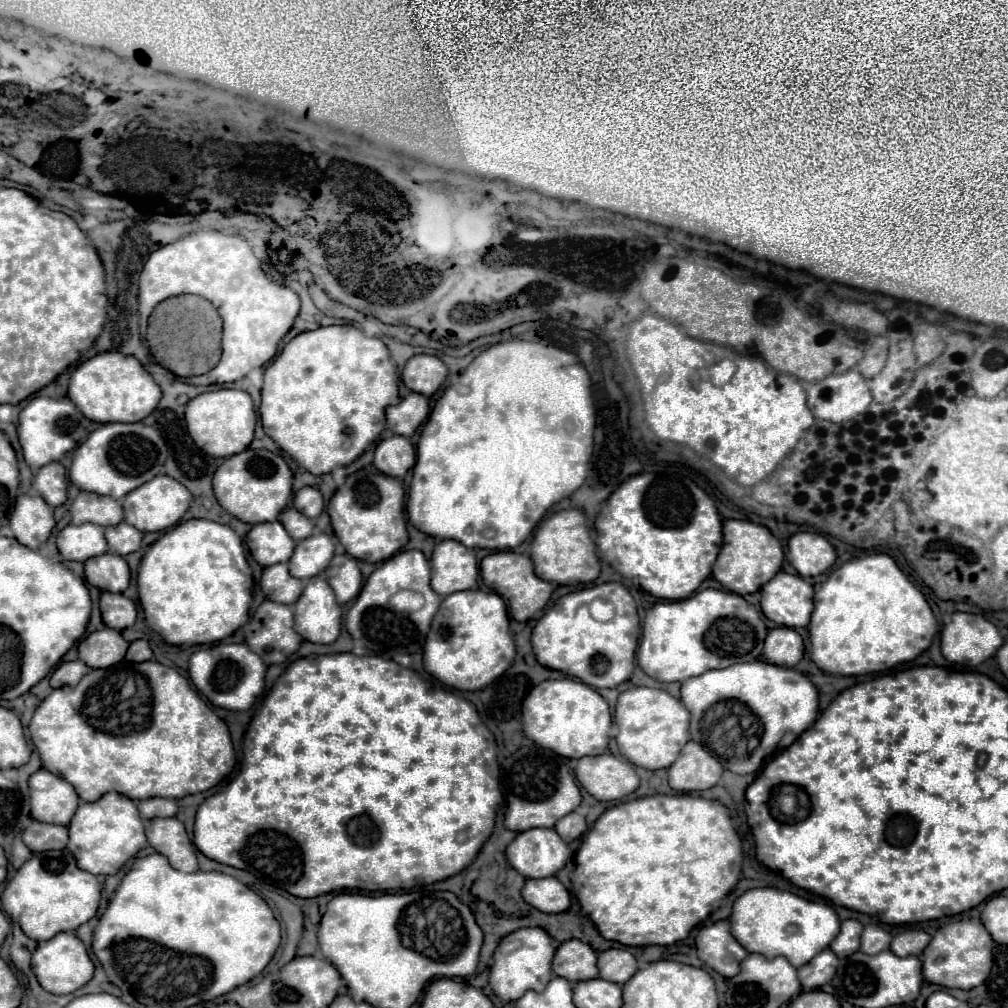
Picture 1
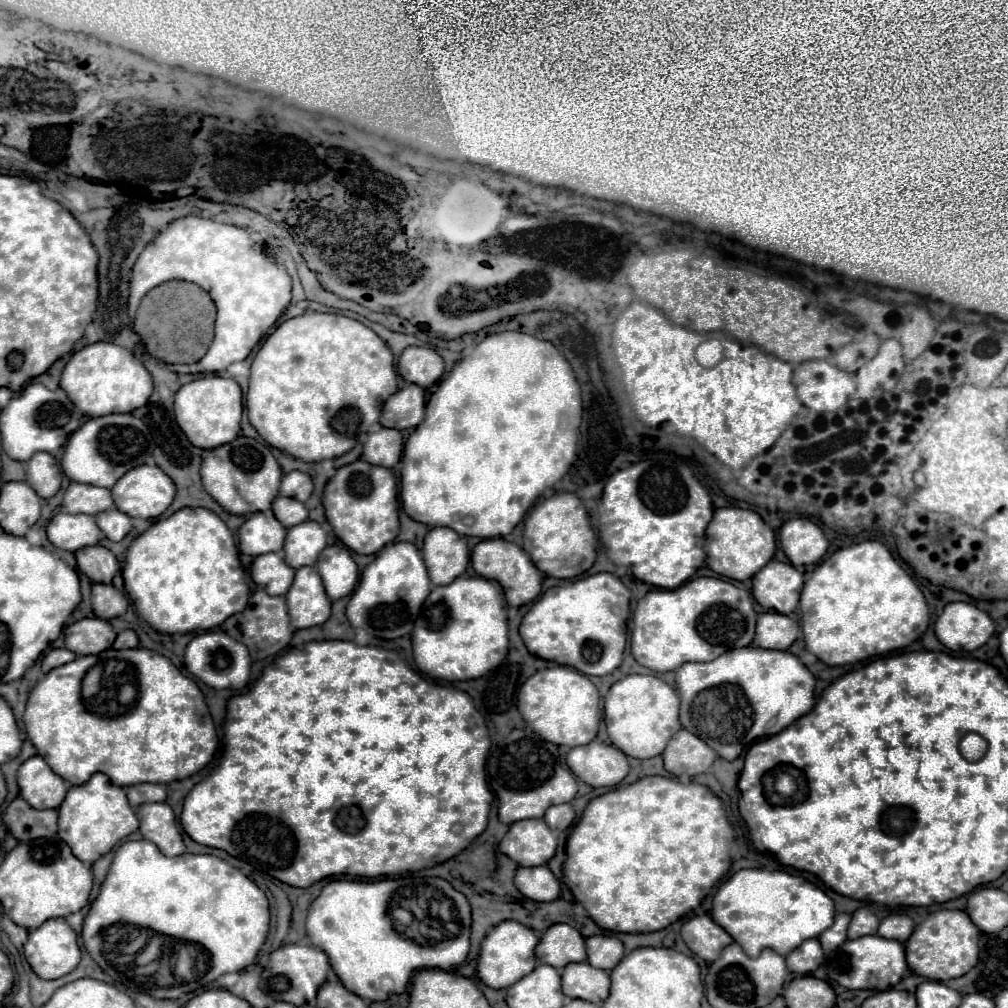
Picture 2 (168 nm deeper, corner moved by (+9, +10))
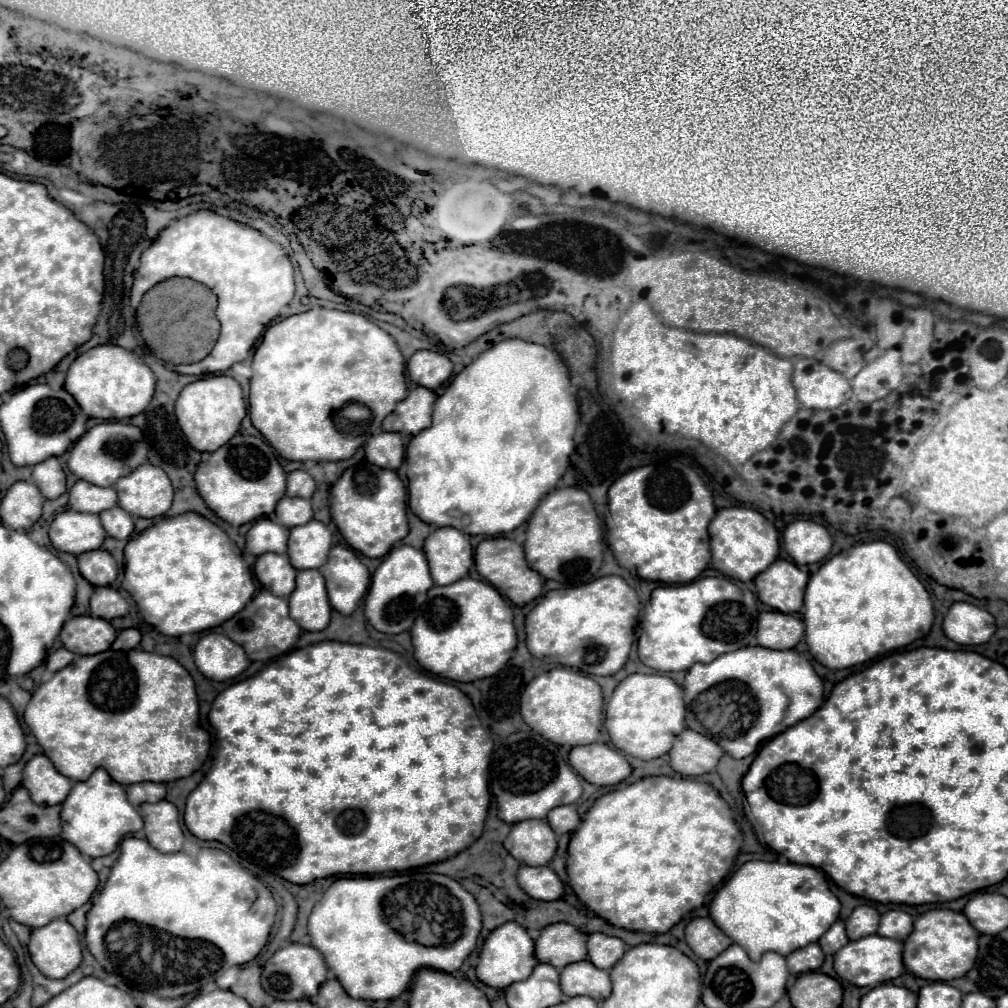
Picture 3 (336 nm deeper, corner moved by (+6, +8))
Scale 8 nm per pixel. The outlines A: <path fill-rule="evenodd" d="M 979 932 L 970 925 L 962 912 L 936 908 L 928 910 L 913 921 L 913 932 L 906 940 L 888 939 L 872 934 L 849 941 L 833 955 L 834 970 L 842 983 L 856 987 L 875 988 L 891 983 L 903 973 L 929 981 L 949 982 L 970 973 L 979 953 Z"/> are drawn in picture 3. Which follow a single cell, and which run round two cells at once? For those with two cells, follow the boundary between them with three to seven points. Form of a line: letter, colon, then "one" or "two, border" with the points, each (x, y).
A: two, border (903, 941), (902, 960), (906, 970)

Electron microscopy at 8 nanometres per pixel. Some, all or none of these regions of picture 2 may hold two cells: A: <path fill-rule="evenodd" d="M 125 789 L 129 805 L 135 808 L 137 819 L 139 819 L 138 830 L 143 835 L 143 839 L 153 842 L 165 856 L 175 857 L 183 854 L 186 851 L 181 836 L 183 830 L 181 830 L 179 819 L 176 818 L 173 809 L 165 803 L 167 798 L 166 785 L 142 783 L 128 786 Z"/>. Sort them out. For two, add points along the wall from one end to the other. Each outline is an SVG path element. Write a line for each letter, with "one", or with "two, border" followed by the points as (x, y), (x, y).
A: two, border (164, 801), (141, 803), (135, 808)

